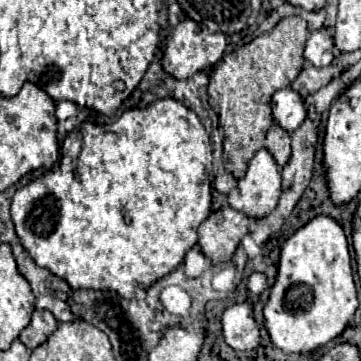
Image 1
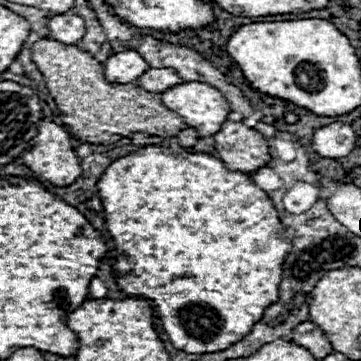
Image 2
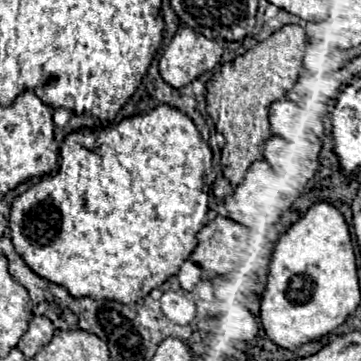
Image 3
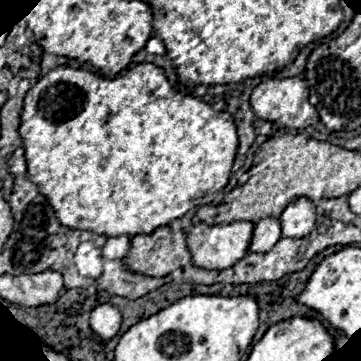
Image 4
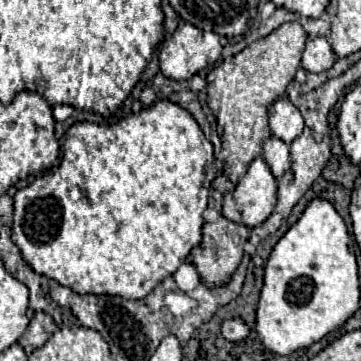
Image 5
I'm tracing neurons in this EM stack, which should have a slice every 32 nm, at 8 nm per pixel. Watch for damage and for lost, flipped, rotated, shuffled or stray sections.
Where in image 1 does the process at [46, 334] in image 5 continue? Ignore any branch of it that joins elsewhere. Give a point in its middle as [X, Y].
[43, 325]

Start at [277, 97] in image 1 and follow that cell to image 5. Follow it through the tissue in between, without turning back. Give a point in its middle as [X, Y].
[286, 122]

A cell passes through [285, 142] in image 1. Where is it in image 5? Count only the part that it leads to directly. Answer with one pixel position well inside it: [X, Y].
[276, 153]

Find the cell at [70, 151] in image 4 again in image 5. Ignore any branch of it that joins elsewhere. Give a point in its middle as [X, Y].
[127, 205]

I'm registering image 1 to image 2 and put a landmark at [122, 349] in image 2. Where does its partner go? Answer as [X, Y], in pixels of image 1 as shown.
[6, 142]

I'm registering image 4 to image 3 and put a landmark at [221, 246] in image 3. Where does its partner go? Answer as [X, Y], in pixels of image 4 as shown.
[163, 251]

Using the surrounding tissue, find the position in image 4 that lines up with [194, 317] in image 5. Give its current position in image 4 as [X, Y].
[87, 281]

